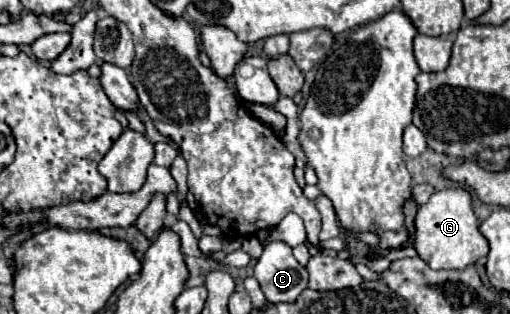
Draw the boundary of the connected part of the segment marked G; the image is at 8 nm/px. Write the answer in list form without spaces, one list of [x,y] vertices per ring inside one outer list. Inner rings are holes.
[[[448,188],[434,192],[430,200],[418,208],[414,220],[414,248],[432,270],[464,270],[488,254],[488,240],[478,232],[478,220],[472,210],[470,194],[464,188]]]

